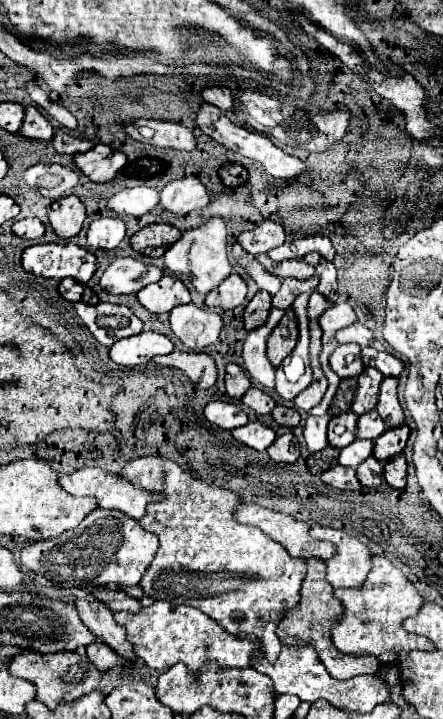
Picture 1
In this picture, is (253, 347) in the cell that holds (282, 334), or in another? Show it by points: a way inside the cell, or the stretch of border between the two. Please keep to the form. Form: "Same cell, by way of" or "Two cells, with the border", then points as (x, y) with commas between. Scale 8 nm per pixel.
Two cells, with the border (276, 368), (273, 364), (270, 364), (266, 346), (273, 329), (277, 327), (286, 310)

